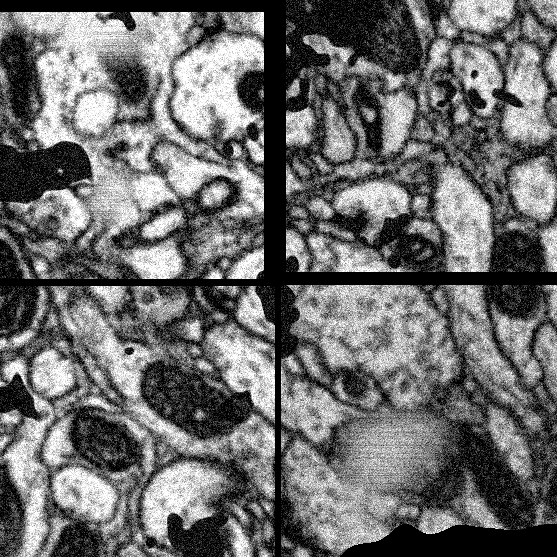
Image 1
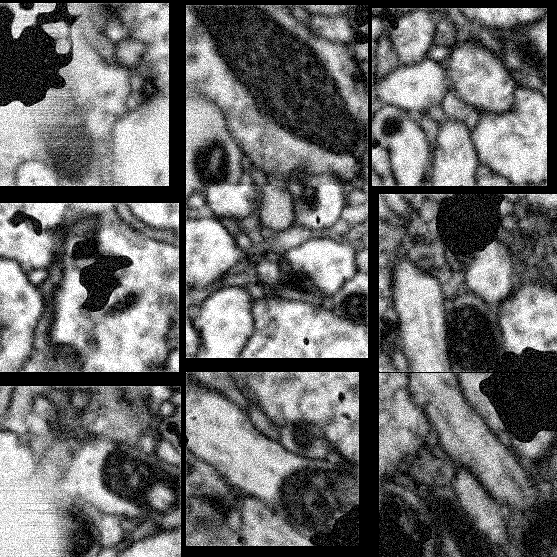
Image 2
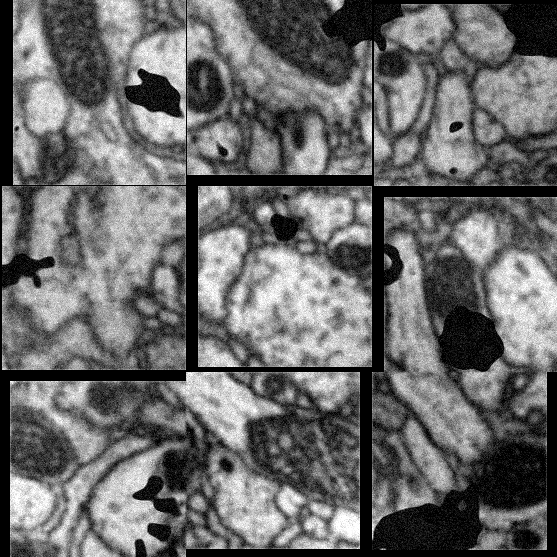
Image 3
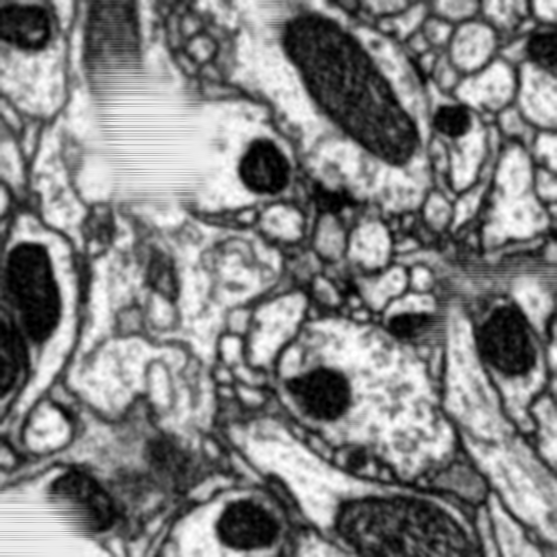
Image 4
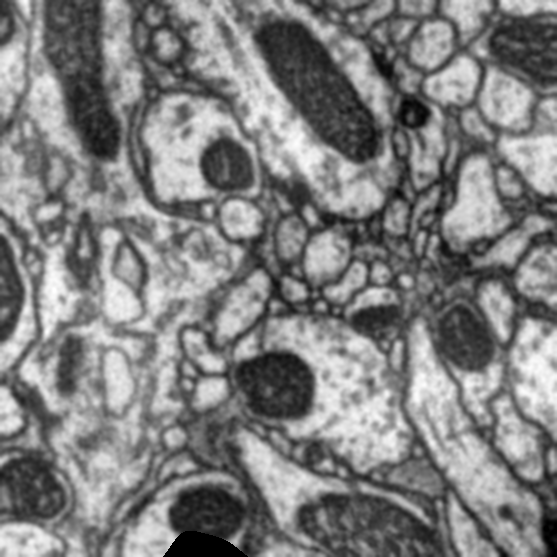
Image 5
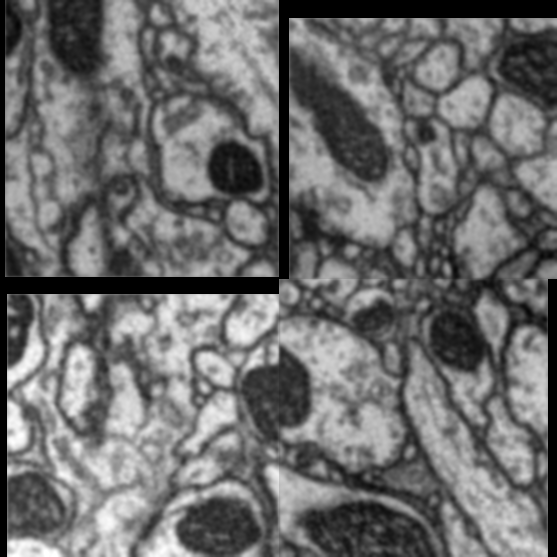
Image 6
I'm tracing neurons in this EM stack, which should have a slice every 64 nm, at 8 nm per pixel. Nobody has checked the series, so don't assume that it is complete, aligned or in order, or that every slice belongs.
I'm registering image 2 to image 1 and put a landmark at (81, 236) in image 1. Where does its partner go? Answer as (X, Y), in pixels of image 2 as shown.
(40, 321)

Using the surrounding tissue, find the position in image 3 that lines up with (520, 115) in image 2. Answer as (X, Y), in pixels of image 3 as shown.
(519, 62)

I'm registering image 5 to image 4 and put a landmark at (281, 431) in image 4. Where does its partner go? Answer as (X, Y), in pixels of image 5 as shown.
(237, 421)

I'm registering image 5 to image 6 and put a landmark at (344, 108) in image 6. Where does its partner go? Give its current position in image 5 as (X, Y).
(334, 90)

